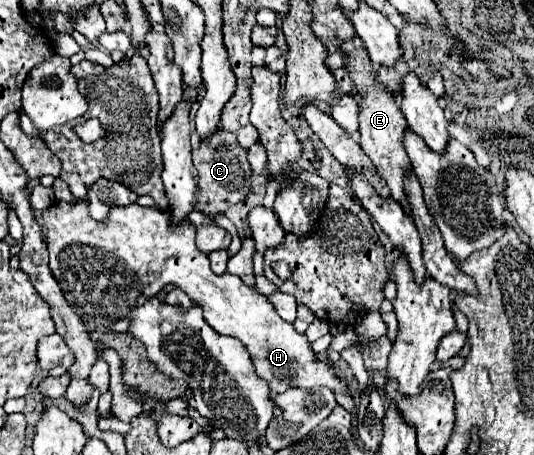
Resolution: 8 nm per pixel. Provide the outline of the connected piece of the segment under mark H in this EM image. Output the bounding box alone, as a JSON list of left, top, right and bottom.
[43,200,349,394]

